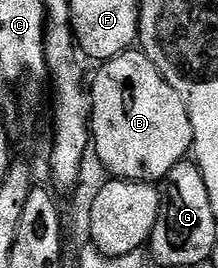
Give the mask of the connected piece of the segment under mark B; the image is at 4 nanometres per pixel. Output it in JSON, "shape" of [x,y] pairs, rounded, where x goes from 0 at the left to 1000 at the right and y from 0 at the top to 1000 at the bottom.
{"shape":[[[610,179],[514,216],[454,250],[440,295],[417,295],[422,354],[417,541],[431,575],[500,634],[500,653],[596,679],[729,683],[798,627],[798,612],[849,601],[881,560],[881,466],[853,388],[798,328],[725,269],[679,213],[638,183]]]}

